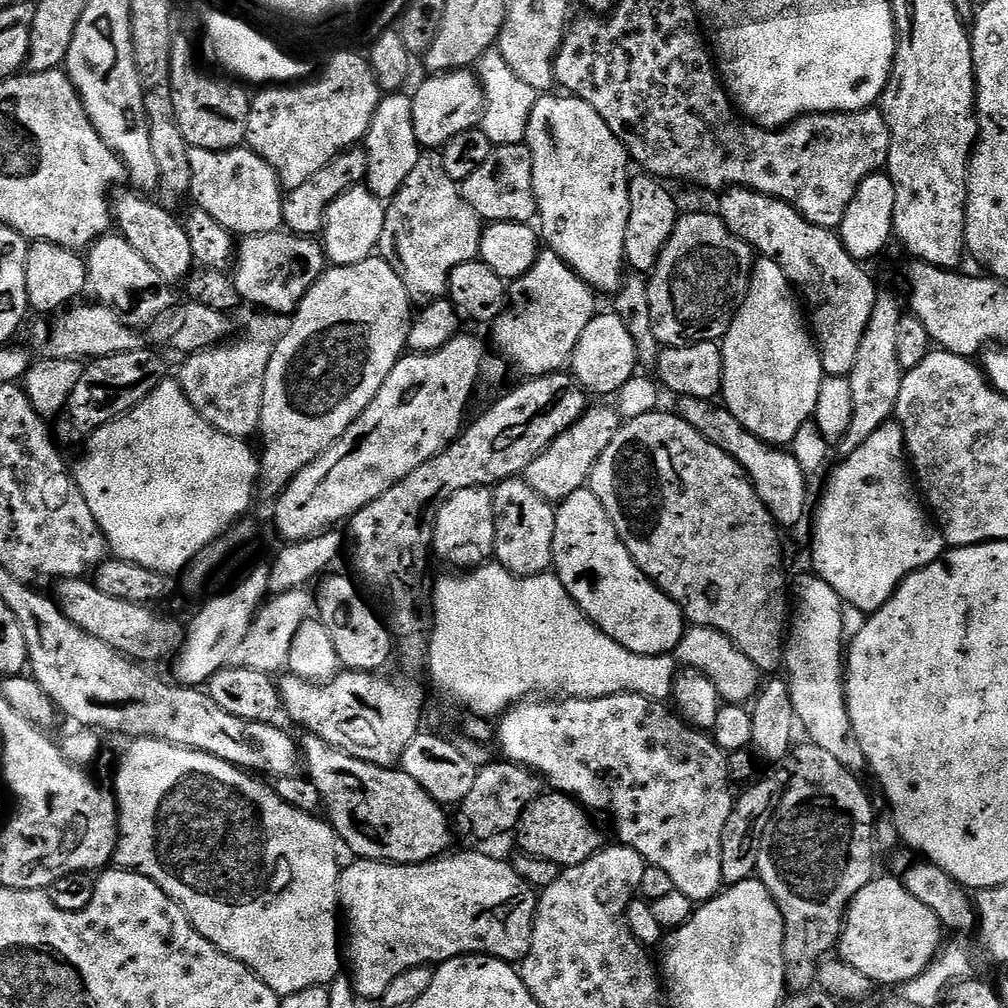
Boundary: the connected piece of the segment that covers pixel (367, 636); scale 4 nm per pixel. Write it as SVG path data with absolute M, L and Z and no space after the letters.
M325 574L319 577L315 585L317 586L314 588L315 619L319 620L322 626L326 626L326 634L330 634L330 643L334 645L334 650L345 669L354 672L379 673L384 670L388 659L392 656L394 637L387 623L382 619L381 613L379 611L376 613L360 597L361 589L357 581L351 575L348 575L349 577L332 575Z

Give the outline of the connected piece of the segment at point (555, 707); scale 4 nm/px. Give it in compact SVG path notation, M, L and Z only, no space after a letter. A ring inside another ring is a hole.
M619 692L613 696L599 696L598 698L578 698L569 696L567 698L540 698L535 704L535 699L525 698L518 704L512 705L507 712L503 713L495 721L496 744L505 761L527 766L537 777L548 779L547 787L564 795L579 800L585 809L596 812L609 812L612 820L616 823L616 832L619 843L625 844L627 848L638 850L642 858L651 867L666 870L670 874L670 882L674 882L677 892L686 894L694 902L707 902L721 891L724 879L722 878L722 830L726 830L726 818L730 818L734 803L733 785L728 775L728 762L726 754L716 745L707 731L693 728L685 722L667 703L653 700L651 696L639 696L633 692Z

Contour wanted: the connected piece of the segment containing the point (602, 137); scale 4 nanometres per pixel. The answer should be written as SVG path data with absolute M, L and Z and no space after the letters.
M544 94L530 112L526 143L532 152L534 166L534 194L539 223L544 223L542 240L588 283L597 294L620 291L626 279L626 226L630 218L630 157L614 138L614 130L602 122L602 114L571 94Z

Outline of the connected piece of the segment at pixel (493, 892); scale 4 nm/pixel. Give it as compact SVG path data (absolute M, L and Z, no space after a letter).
M484 852L452 855L437 856L421 864L386 864L382 860L356 858L349 868L347 865L341 871L340 906L346 921L346 968L352 988L361 1001L379 1001L390 984L400 974L406 974L406 970L439 966L456 956L493 956L496 960L520 962L530 950L537 889L532 889L504 860L495 860Z

